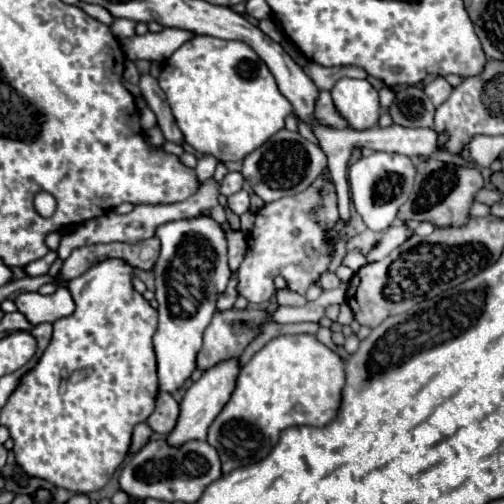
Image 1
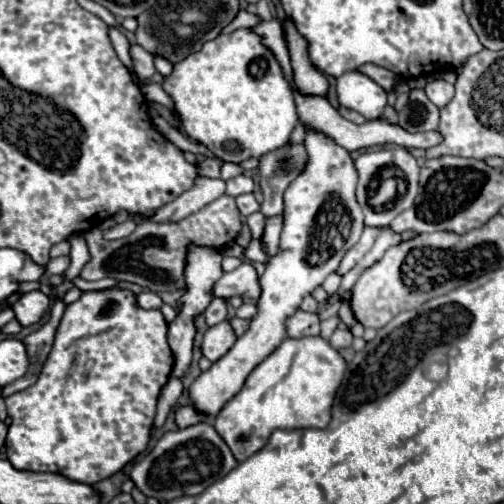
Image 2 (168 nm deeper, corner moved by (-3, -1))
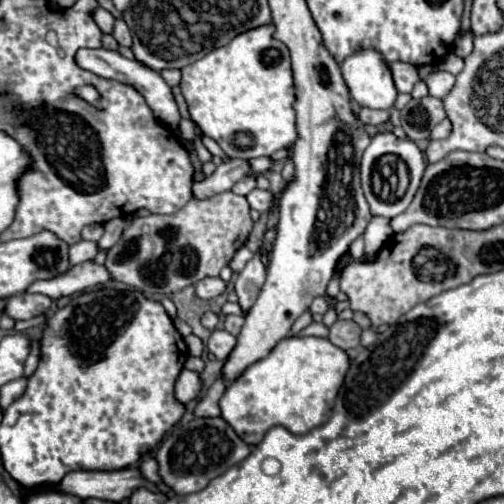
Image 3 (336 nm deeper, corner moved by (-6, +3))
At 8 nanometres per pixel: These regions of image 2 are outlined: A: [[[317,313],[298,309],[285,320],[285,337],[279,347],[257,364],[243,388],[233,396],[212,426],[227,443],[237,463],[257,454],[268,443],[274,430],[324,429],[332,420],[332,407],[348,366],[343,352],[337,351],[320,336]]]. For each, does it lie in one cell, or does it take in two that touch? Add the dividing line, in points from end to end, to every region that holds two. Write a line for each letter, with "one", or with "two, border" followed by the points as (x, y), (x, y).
A: two, border (319, 336), (303, 336), (288, 337)

